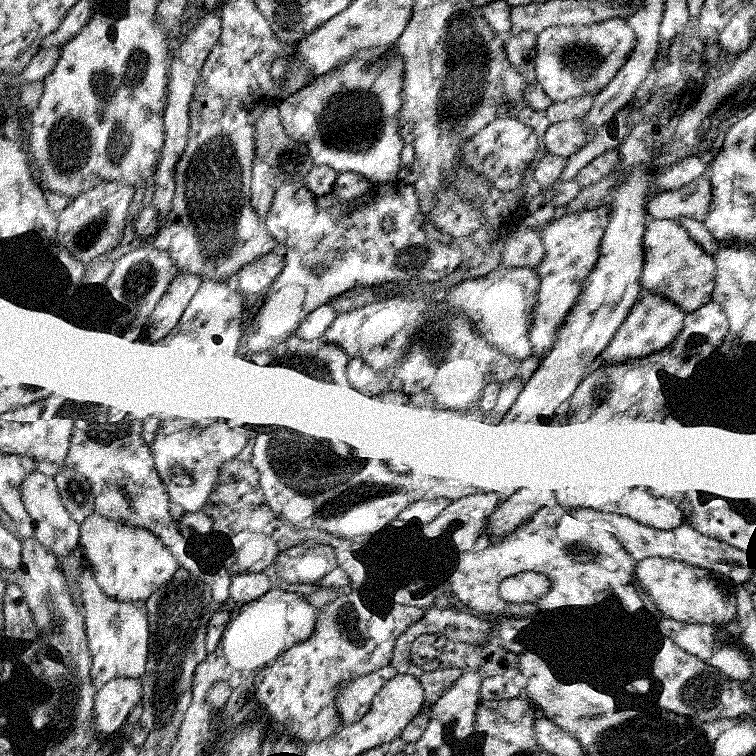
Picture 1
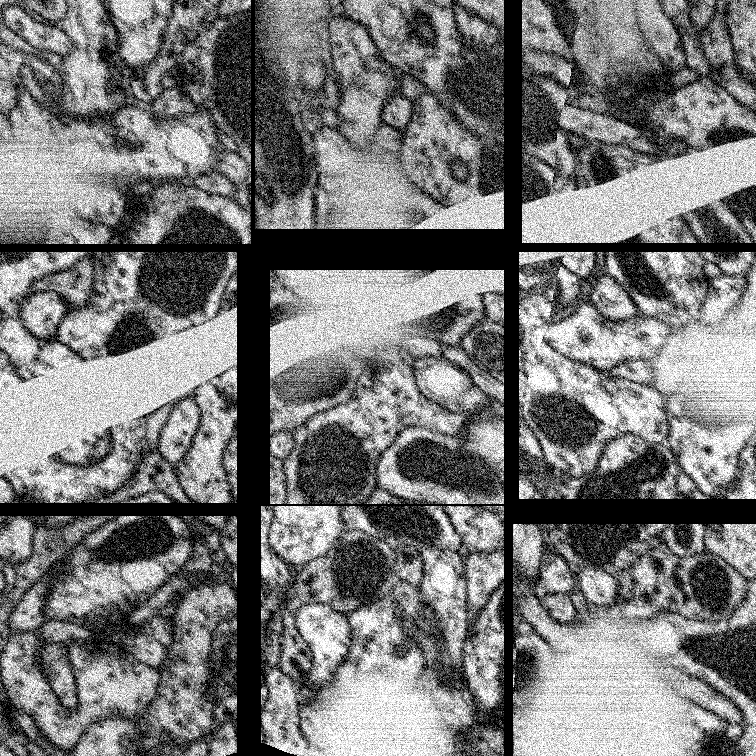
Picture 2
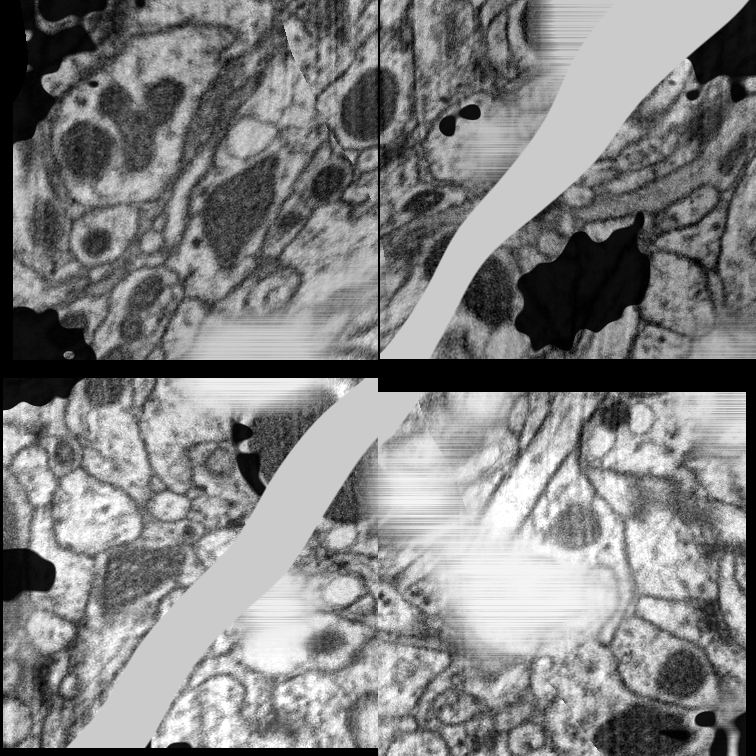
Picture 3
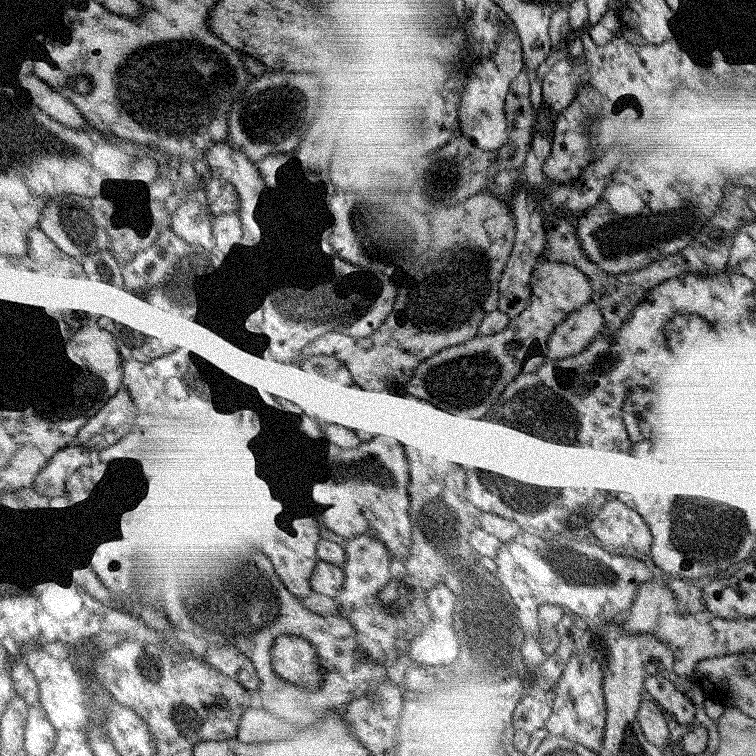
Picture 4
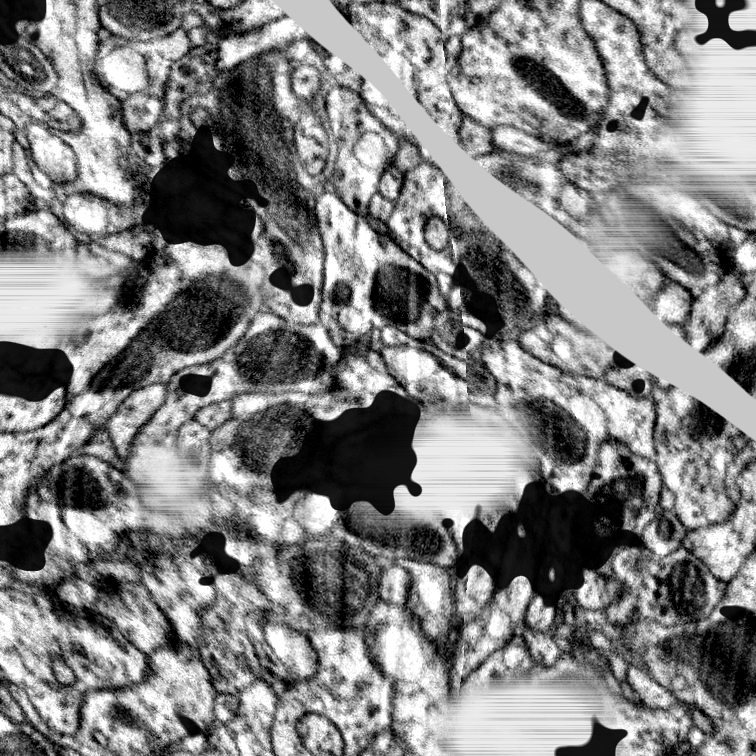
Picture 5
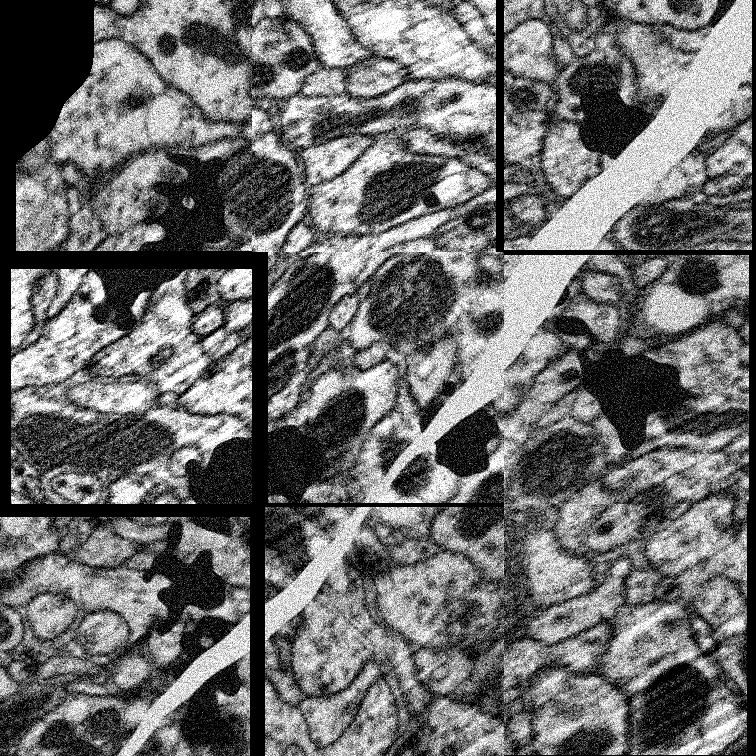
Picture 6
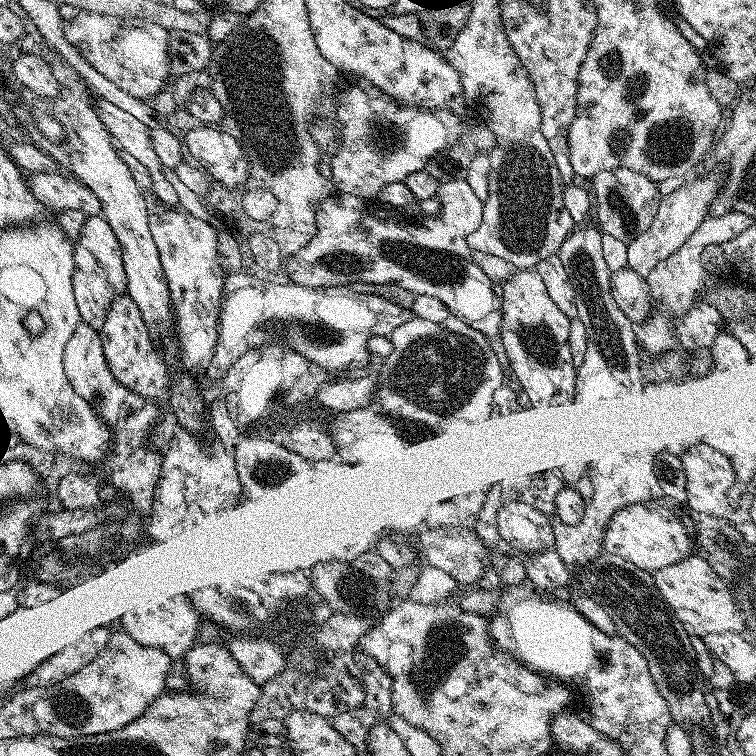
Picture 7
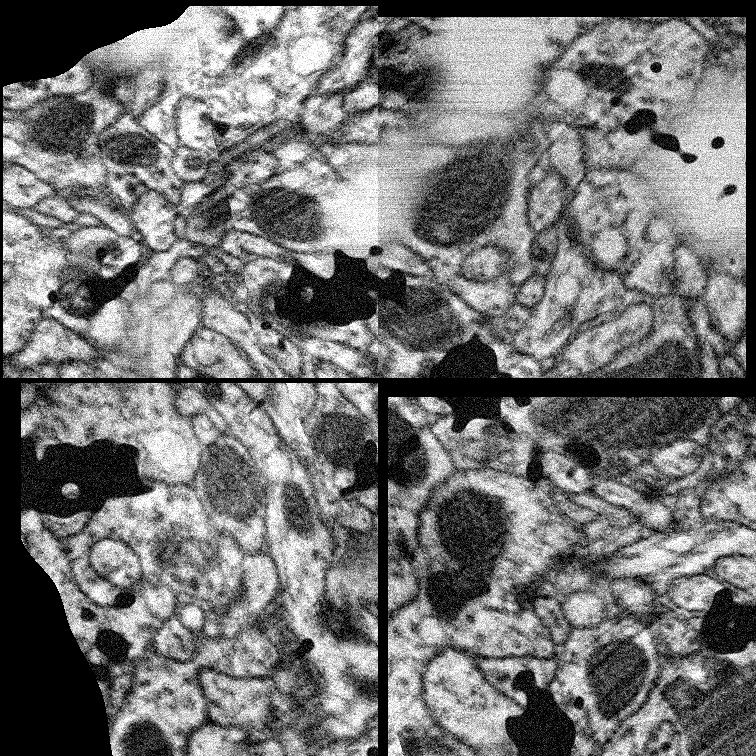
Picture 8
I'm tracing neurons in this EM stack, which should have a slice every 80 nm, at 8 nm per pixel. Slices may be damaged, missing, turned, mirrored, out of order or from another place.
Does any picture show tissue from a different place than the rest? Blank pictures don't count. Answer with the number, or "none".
none

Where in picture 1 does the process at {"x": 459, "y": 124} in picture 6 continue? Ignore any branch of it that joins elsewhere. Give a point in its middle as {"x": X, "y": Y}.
{"x": 108, "y": 449}

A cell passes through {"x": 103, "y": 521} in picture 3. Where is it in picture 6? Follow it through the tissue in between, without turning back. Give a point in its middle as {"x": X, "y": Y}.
{"x": 570, "y": 153}

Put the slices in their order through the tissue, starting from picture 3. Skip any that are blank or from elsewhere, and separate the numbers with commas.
3, 1, 7, 6, 8, 5, 2, 4

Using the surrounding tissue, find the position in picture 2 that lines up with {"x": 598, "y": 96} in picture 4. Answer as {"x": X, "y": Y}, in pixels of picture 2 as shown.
{"x": 164, "y": 674}

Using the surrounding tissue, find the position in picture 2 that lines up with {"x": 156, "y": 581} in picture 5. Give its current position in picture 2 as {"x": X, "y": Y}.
{"x": 189, "y": 609}

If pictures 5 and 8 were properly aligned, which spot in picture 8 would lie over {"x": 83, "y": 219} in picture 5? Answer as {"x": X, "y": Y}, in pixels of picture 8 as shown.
{"x": 636, "y": 598}

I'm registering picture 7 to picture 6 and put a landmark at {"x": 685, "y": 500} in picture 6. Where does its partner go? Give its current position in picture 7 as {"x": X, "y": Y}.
{"x": 349, "y": 715}

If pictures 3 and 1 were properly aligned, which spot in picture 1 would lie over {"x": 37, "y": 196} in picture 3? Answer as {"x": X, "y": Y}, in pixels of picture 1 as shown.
{"x": 25, "y": 188}

